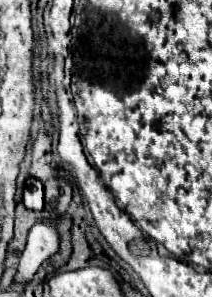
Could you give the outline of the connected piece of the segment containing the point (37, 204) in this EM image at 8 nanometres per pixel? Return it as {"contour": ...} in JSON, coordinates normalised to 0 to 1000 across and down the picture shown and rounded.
{"contour":[[[127,599],[108,640],[108,687],[127,707],[203,714],[203,620],[165,599]]]}

